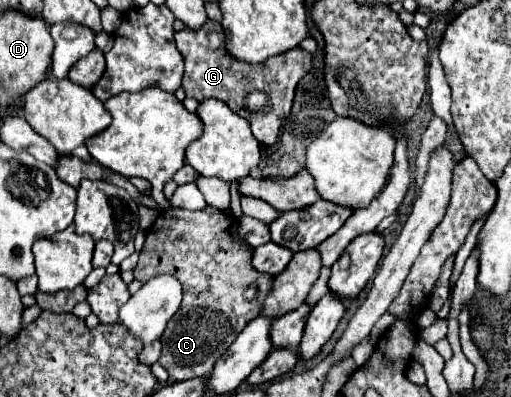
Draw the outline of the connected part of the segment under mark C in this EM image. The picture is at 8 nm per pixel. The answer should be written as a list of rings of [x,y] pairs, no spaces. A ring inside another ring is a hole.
[[[210,205],[200,211],[170,207],[162,211],[148,229],[134,277],[146,283],[146,279],[154,275],[170,273],[178,277],[184,287],[180,311],[170,319],[160,339],[162,355],[158,361],[176,381],[208,377],[234,337],[248,321],[260,315],[274,277],[254,269],[252,253],[254,247],[238,233],[238,219]],[[250,283],[260,285],[260,295],[254,301],[246,301],[242,295],[244,287]]]

